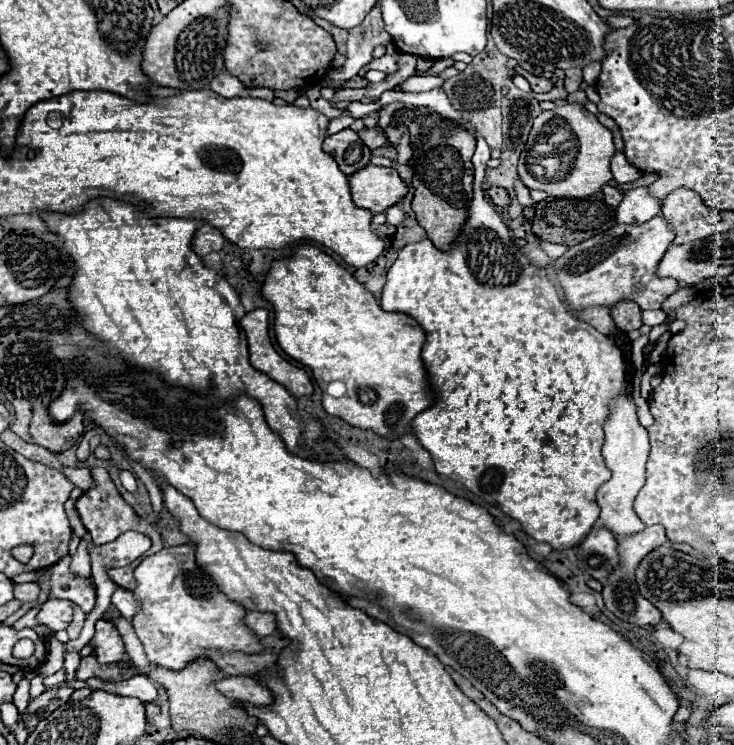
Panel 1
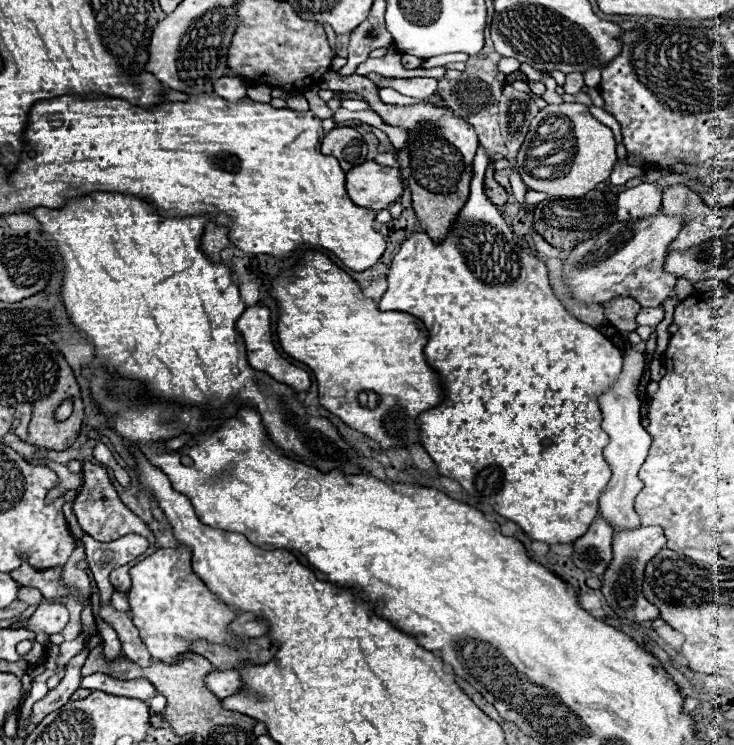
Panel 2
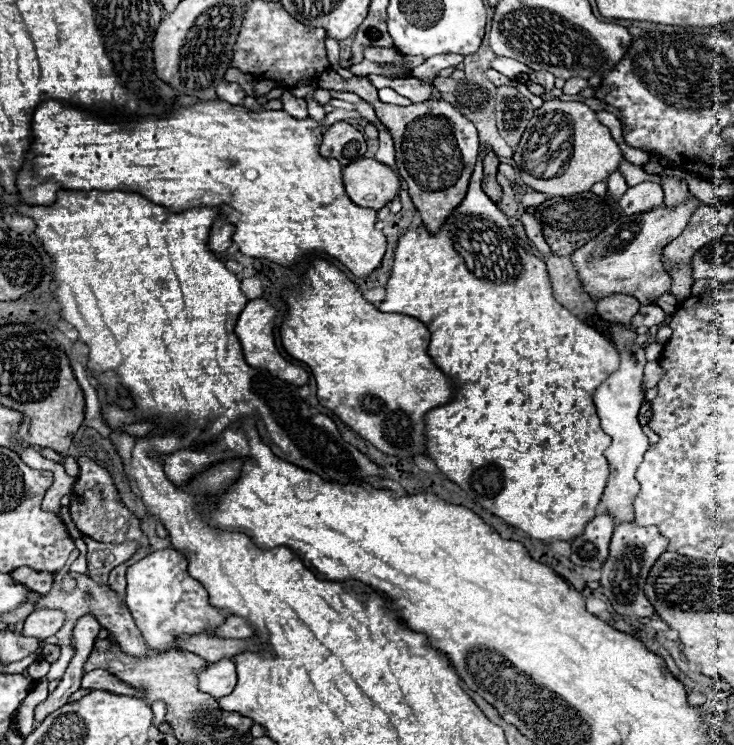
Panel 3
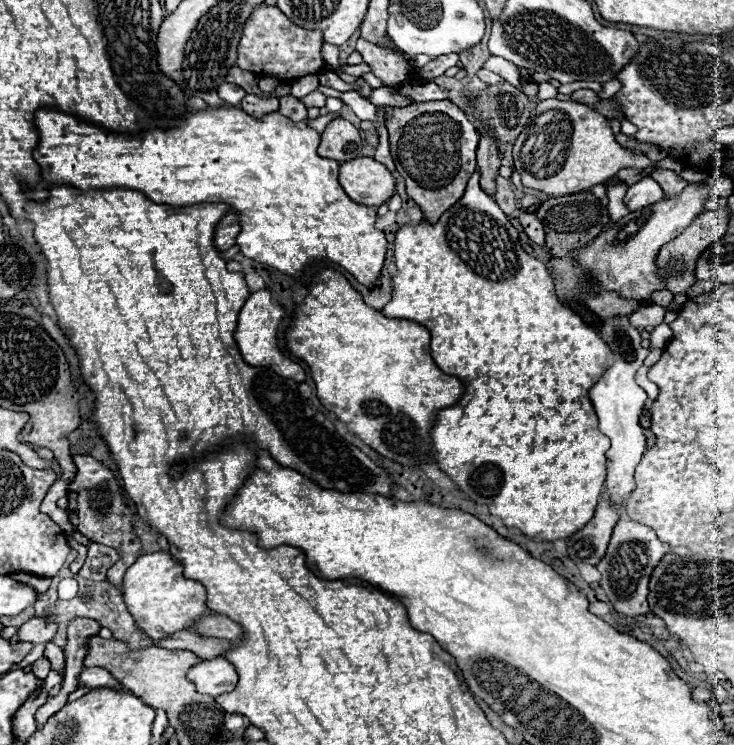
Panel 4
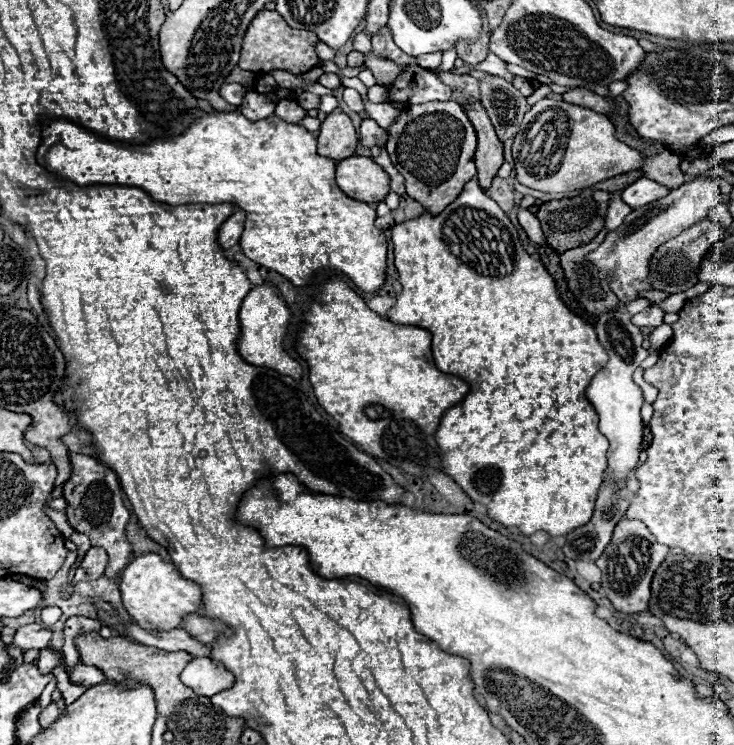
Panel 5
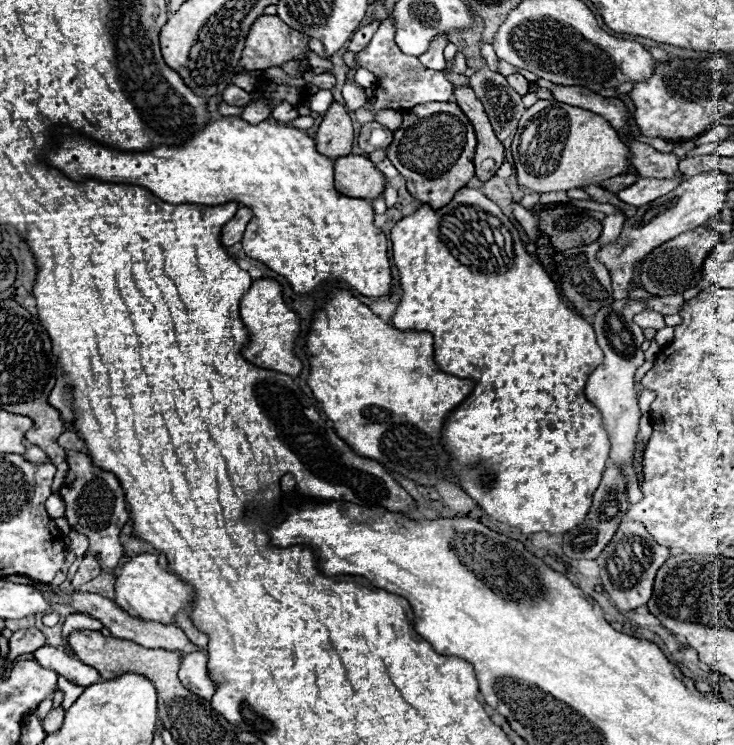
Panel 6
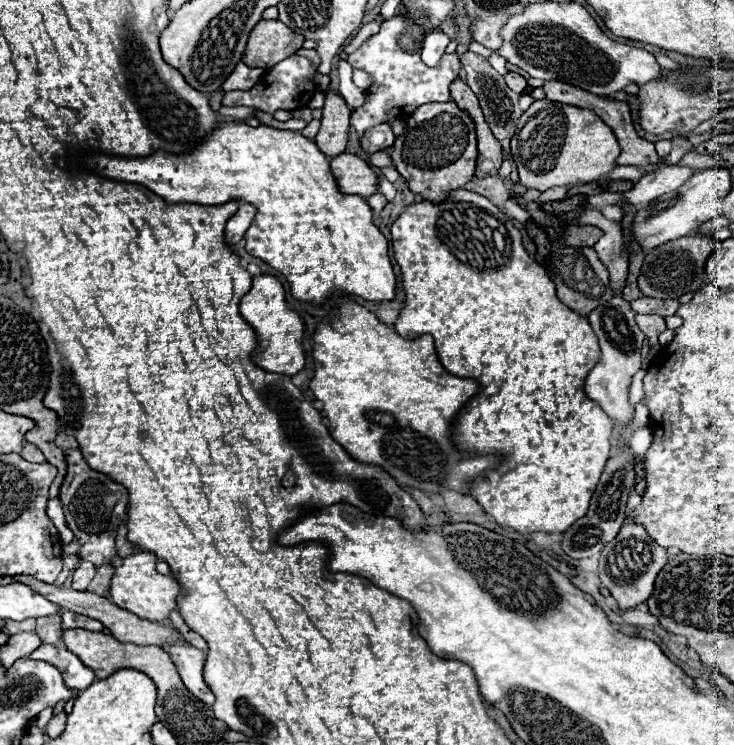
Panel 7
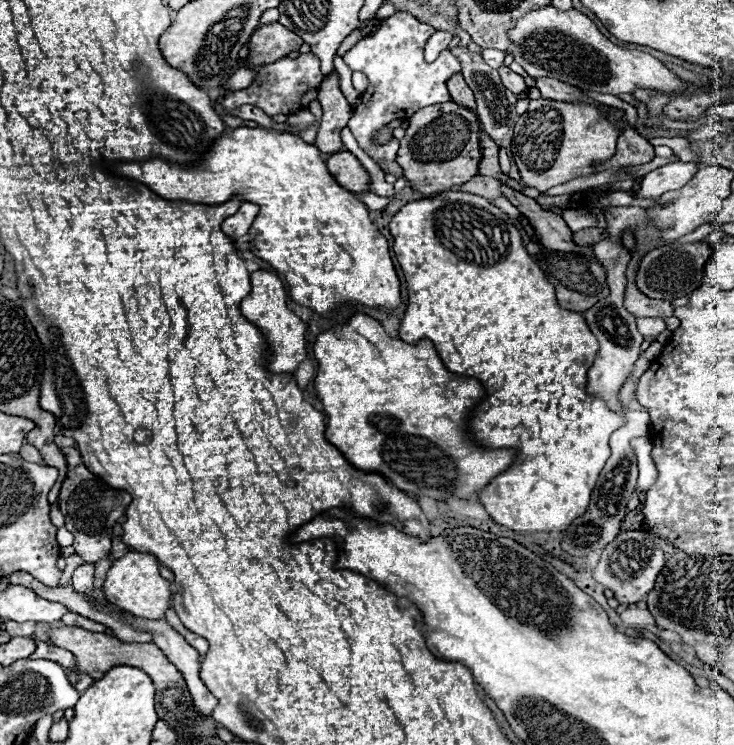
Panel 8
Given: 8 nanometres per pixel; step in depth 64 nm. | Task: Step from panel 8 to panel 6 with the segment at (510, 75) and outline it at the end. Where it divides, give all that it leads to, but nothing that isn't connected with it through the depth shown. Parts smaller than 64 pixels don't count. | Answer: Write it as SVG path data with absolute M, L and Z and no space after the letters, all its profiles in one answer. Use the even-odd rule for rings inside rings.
M520 74L508 76L508 84L510 84L518 94L522 94L522 96L530 92L530 82L528 82L524 76L520 76Z

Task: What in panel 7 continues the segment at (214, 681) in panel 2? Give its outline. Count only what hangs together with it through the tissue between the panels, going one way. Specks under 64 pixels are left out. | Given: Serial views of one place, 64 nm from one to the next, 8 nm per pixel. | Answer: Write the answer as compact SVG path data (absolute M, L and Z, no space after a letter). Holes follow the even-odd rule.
M176 644L174 646L164 646L164 650L172 656L184 686L196 698L200 698L204 704L212 706L214 704L214 694L212 694L212 690L208 688L208 684L204 682L204 676L202 676L204 662L206 662L204 652L196 650L194 646L188 646L188 644L184 644L184 646L176 646Z

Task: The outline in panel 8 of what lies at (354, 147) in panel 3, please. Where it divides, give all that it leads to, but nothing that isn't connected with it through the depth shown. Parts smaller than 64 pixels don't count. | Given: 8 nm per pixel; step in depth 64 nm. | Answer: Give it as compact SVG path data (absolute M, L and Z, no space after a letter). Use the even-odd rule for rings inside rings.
M332 72L324 78L324 82L320 84L320 90L318 90L318 102L322 104L324 114L322 114L320 130L318 130L314 144L324 154L336 154L342 150L340 132L342 132L342 128L346 128L346 124L352 116L352 108L346 102L346 98L342 96L338 82L340 82L338 74Z

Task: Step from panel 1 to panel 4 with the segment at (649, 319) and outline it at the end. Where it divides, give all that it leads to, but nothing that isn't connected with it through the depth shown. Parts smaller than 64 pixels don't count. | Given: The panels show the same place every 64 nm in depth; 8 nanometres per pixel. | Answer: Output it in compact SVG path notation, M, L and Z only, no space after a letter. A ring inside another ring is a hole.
M656 304L640 306L640 308L636 310L636 314L630 316L630 322L632 322L632 326L636 326L636 328L658 326L658 324L662 324L664 314L666 314L666 308L662 308L662 306L656 306Z

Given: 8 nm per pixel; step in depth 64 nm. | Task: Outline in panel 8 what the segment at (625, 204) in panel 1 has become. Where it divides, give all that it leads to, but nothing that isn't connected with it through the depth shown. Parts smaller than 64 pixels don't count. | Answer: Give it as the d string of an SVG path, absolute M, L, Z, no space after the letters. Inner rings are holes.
M672 162L660 166L650 174L642 176L642 182L632 196L640 200L648 200L648 198L658 198L668 190L678 190L680 186L684 186L684 182L692 178L692 174L696 174L696 170L698 166L692 162Z

